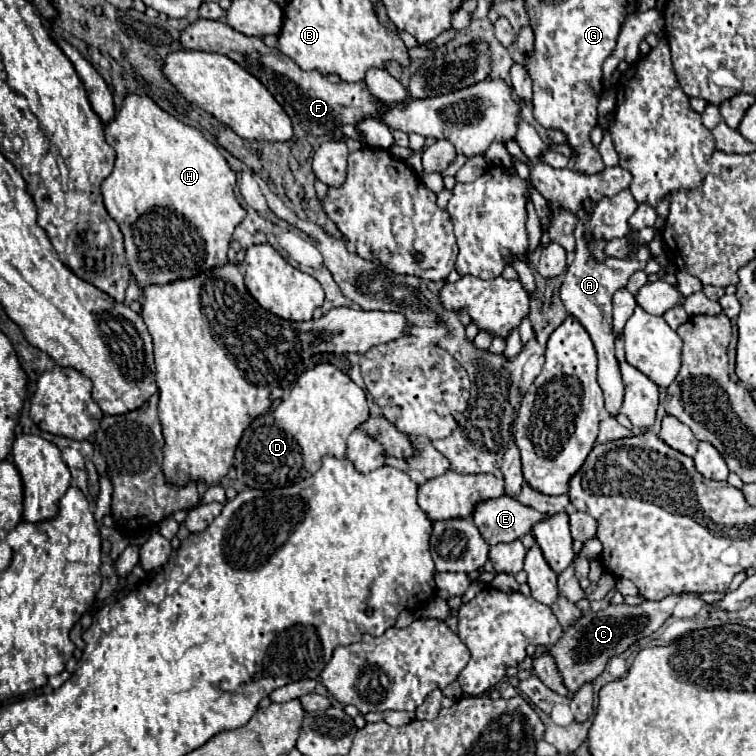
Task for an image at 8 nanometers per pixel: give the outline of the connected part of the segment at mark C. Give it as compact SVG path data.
M695 593L689 595L669 595L661 601L643 601L641 605L609 605L607 609L601 609L593 615L583 615L579 621L575 621L567 631L563 631L561 639L551 647L551 655L557 661L557 667L563 675L563 681L571 693L579 691L579 685L595 681L607 661L615 655L621 655L627 651L633 643L637 643L641 637L649 637L655 633L667 617L671 617L673 607L681 597L695 597Z

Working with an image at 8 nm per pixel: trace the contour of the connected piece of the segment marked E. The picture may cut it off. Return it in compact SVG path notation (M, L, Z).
M503 495L479 503L473 513L473 523L489 545L497 545L523 539L527 533L533 531L531 525L535 525L535 521L543 521L543 517L549 515Z

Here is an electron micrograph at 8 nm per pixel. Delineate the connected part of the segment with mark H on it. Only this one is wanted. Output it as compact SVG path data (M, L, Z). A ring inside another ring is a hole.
M137 93L127 95L119 113L105 125L105 139L115 149L117 159L101 191L107 213L125 235L125 255L139 285L163 285L227 263L229 241L233 229L243 221L245 209L235 199L235 173L229 169L221 151L199 129L169 115L151 97Z

